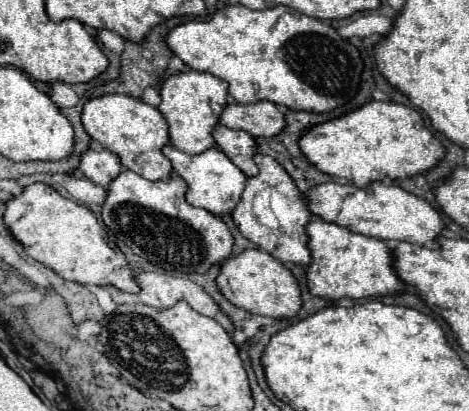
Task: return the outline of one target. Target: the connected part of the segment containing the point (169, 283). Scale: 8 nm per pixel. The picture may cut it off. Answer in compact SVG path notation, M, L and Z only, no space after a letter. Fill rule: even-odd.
M141 272L135 276L135 280L139 282L141 286L141 292L139 294L127 294L127 292L119 292L115 288L107 288L113 296L113 300L117 304L131 304L131 302L141 302L141 304L147 304L147 306L153 306L153 308L159 308L159 310L165 310L165 308L171 308L175 306L179 300L185 300L193 310L197 310L199 314L205 314L213 320L217 320L231 336L235 334L235 326L231 322L231 318L227 314L223 314L223 310L219 308L219 304L207 294L207 290L187 278L175 278L175 276L169 276L169 274L157 274L157 272Z

